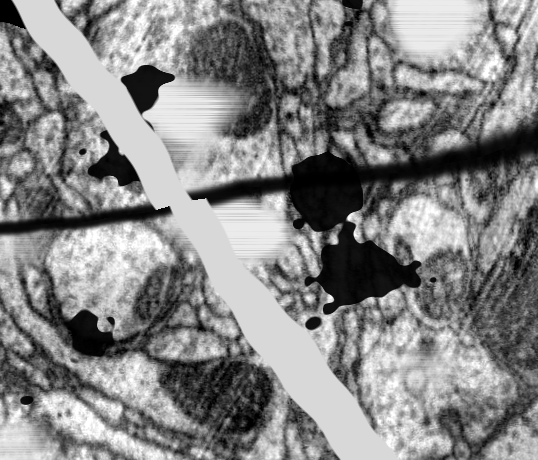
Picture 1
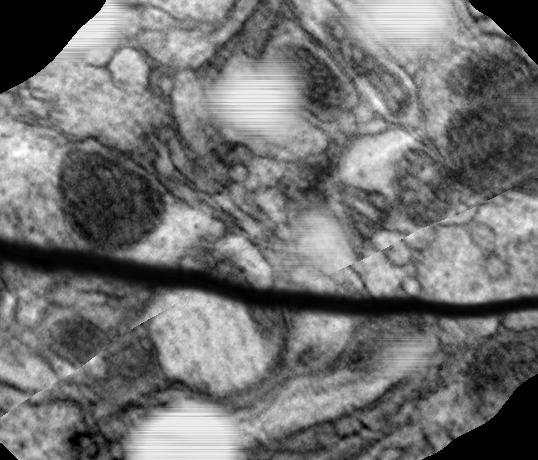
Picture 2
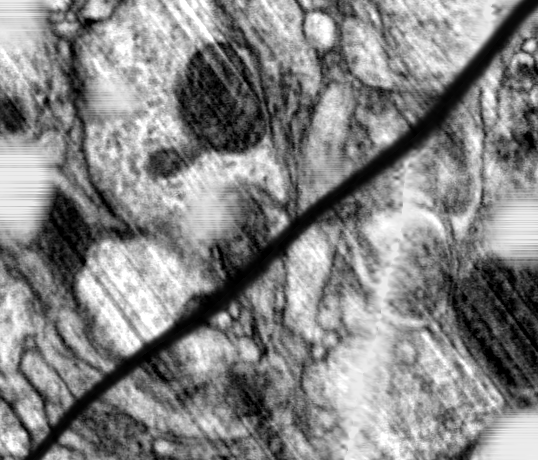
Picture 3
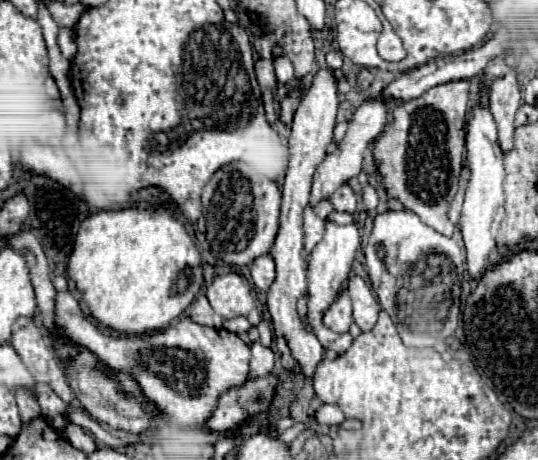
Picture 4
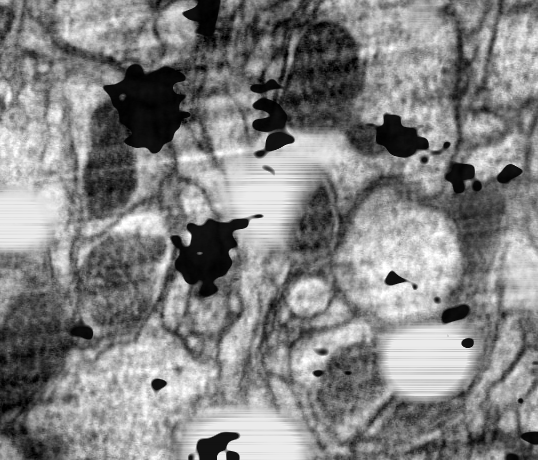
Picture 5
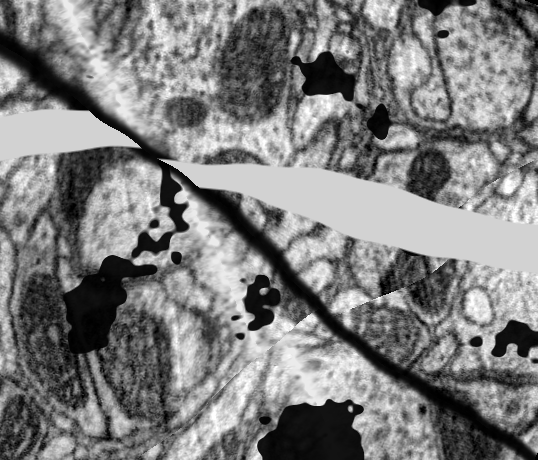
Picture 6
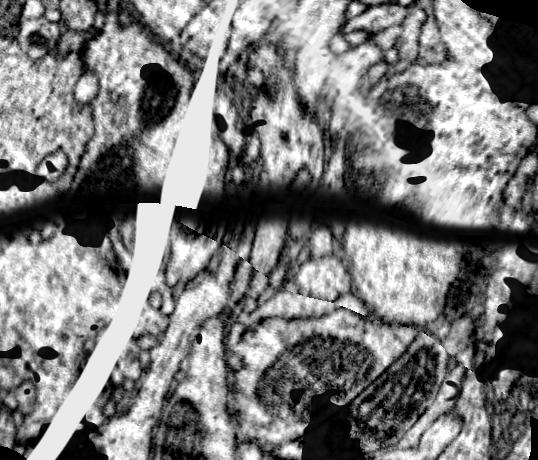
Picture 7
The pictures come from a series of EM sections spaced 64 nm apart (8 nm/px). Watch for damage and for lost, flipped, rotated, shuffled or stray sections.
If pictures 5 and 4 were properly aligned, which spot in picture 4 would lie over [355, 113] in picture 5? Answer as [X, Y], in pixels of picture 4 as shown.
[182, 113]

